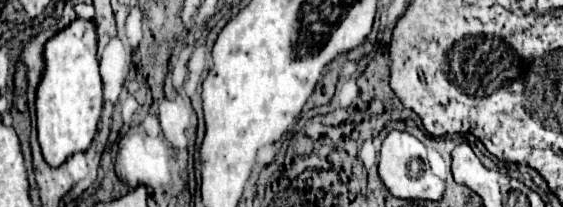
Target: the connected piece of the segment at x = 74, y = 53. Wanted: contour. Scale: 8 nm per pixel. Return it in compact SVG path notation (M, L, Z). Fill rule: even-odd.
M76 18L68 28L48 40L44 48L44 74L36 92L38 142L50 166L64 164L72 154L86 152L96 136L102 114L102 78L98 72L98 34L90 20Z

